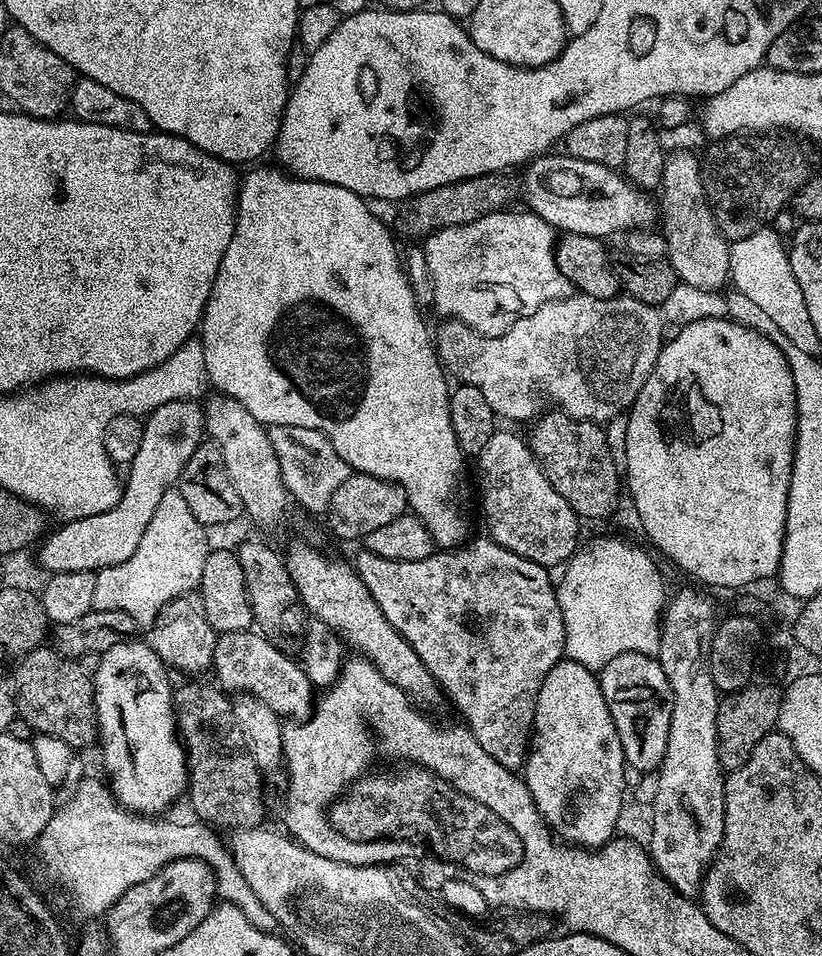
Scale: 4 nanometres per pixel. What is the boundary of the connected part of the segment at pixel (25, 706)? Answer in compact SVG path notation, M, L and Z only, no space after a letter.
M51 646L30 650L15 665L16 710L19 719L30 726L33 733L62 738L74 750L87 744L95 745L98 740L96 727L96 690L93 677L83 668L83 663L61 656Z

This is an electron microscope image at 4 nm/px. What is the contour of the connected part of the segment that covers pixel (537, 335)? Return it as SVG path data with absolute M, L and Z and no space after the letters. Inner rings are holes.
M573 294L567 296L564 300L551 300L548 304L541 304L533 316L519 317L514 322L514 326L510 326L507 332L503 332L501 336L483 336L474 330L470 330L470 326L466 326L460 320L445 319L443 321L444 325L438 330L435 329L434 332L436 355L439 356L441 364L444 365L445 373L453 381L469 384L470 386L478 386L478 390L482 390L483 396L486 397L486 402L490 402L490 410L494 410L501 421L528 419L528 421L531 421L533 418L541 415L542 409L545 407L545 405L543 406L544 400L549 400L552 403L549 405L555 406L559 411L568 413L573 420L607 422L632 407L642 390L642 386L646 382L646 378L650 378L650 374L654 370L654 362L658 362L658 354L666 343L664 320L660 317L660 311L659 307L646 302L638 302L633 296L627 294L606 298L605 300L602 298L590 298L583 294Z

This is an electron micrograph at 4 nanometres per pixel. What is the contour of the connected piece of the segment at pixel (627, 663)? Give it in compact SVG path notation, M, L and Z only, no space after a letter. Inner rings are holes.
M627 652L618 654L599 673L600 689L606 698L606 706L610 710L610 718L616 727L618 738L622 742L624 751L624 763L629 769L636 772L655 773L664 760L666 754L666 742L670 734L670 714L672 713L672 691L666 682L666 674L662 670L660 661L655 656Z

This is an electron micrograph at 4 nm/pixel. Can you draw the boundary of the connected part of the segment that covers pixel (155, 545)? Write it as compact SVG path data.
M179 487L166 490L162 502L158 502L158 510L154 510L154 518L150 518L150 526L146 526L146 534L142 534L142 542L138 542L138 550L134 550L126 562L95 573L93 609L122 610L130 614L141 629L151 629L158 612L168 602L199 589L202 566L206 566L210 551L204 532L207 532L205 525L190 514L190 506L186 506L186 498L182 498Z

